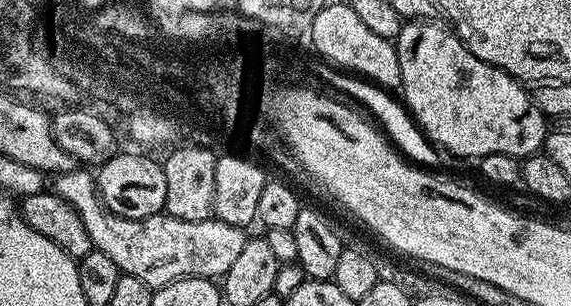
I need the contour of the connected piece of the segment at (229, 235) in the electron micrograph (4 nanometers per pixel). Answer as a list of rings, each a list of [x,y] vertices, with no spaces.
[[[80,166],[73,168],[71,172],[59,173],[55,180],[54,191],[56,195],[66,202],[70,202],[70,206],[74,206],[78,218],[82,218],[82,226],[86,226],[86,234],[90,234],[93,249],[107,254],[114,261],[114,266],[120,268],[123,275],[138,278],[154,290],[187,276],[222,278],[230,270],[230,265],[239,257],[250,238],[249,233],[244,228],[227,224],[215,218],[199,220],[198,222],[186,222],[182,218],[174,218],[167,214],[142,218],[141,220],[122,218],[110,211],[100,201],[100,193],[96,190],[95,175]]]

